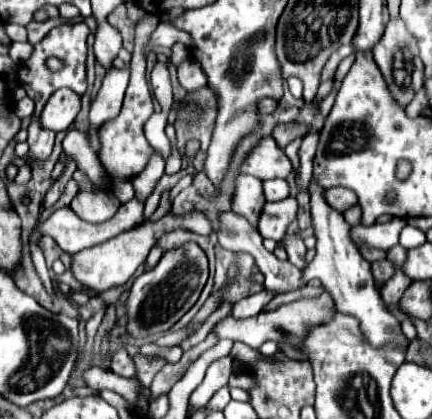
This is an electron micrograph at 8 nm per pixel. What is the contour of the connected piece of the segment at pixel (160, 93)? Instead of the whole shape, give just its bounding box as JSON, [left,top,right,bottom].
[151,63,173,113]

